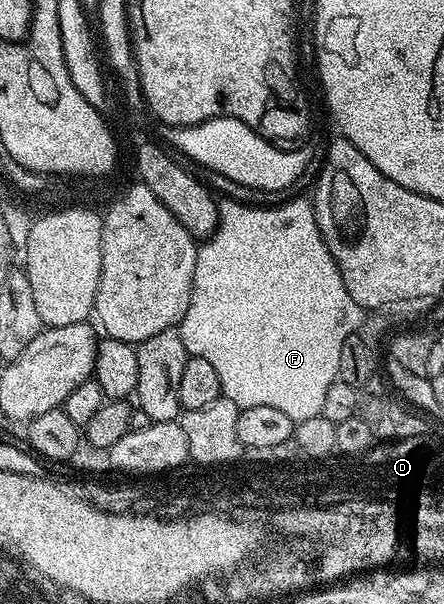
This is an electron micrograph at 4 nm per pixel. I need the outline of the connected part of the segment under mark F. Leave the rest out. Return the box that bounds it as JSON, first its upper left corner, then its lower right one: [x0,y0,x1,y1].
[180,199,360,421]

